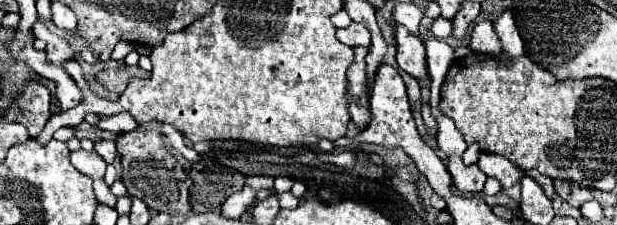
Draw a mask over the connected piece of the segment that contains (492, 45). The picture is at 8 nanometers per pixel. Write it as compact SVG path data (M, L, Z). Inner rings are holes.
M481 21L475 25L473 39L471 39L469 47L475 53L487 53L487 55L499 55L501 53L501 41L499 41L491 21Z

